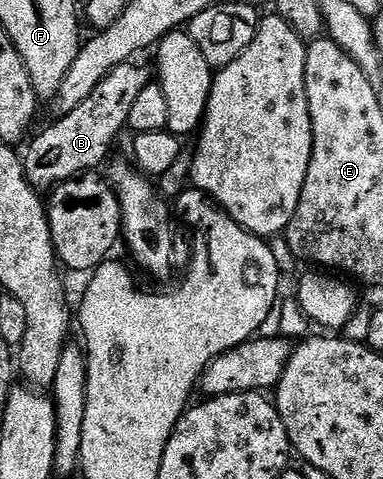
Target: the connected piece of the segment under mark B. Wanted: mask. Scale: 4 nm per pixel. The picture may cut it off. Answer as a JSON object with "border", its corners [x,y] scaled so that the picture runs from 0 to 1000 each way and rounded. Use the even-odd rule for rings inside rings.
{"border":[[[355,132],[298,140],[298,148],[287,148],[277,165],[235,190],[232,203],[214,207],[211,219],[193,223],[193,232],[149,242],[138,261],[120,263],[94,288],[86,284],[70,296],[73,313],[60,313],[57,334],[63,363],[78,384],[97,399],[133,399],[188,370],[258,355],[258,344],[269,347],[285,334],[282,317],[303,284],[326,276],[339,248],[339,221],[389,173],[384,148],[363,144]]]}

